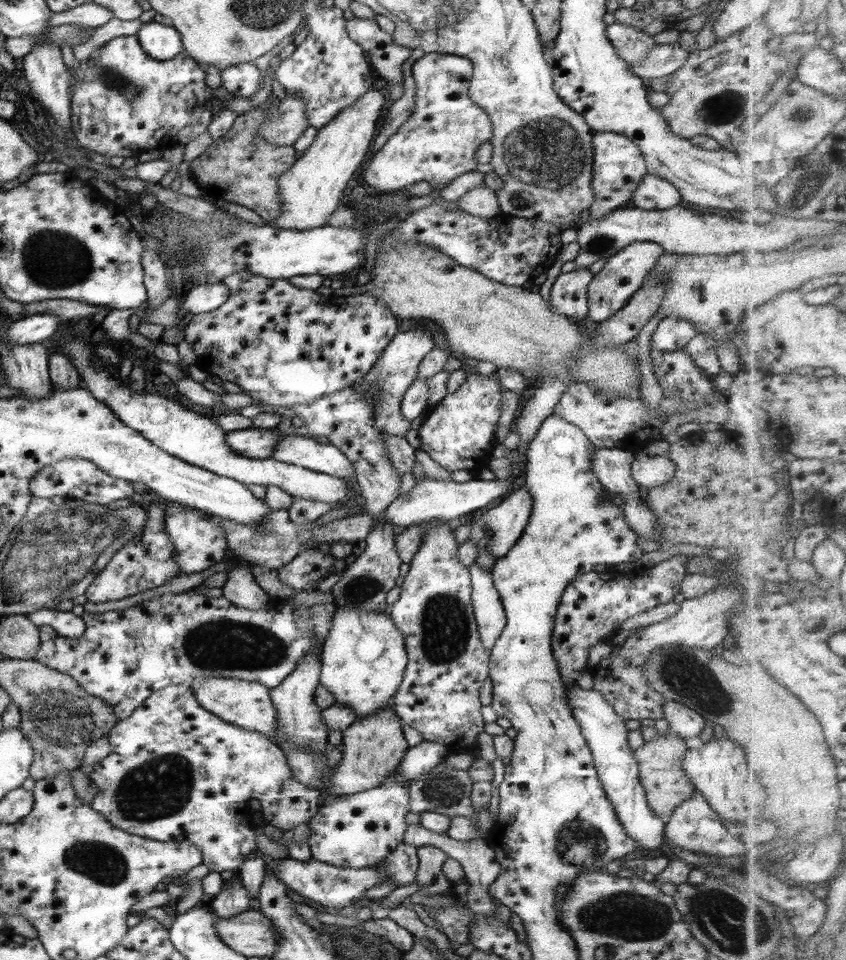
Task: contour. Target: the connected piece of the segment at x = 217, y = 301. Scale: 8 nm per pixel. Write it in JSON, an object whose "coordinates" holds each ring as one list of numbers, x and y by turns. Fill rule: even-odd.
{"coordinates":[[222,282,199,284,187,288,183,296,181,311,192,315,212,312,228,300,230,290]]}

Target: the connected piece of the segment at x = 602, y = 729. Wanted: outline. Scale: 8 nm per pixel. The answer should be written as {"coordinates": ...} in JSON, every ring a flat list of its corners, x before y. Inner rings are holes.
{"coordinates":[[565,684,565,688,568,696,566,701,570,703,572,715,580,723,581,733,592,752,598,778,616,810,616,816,620,818,620,824,624,826,626,834,634,838,636,850,642,852,643,856,650,856,662,846,665,821,656,816,648,804,644,786,640,782,637,761,628,745,626,720,618,716,614,707,597,691,584,690,577,684,572,689]]}

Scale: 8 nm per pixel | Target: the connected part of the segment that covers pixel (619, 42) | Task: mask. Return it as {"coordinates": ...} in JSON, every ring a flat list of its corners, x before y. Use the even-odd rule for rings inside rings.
{"coordinates":[[615,22,606,27,608,40,616,47,616,52,628,64,648,57,648,53,656,47,654,36,640,29]]}

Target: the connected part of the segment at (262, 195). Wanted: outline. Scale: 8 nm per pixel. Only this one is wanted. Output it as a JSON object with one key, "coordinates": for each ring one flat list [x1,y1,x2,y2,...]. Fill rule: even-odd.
{"coordinates":[[262,107,237,115,234,127,191,162,190,172,200,183,203,197,222,199,246,207,270,224,279,216,278,178,296,162,294,149,275,146,259,138,257,127,264,121]]}

